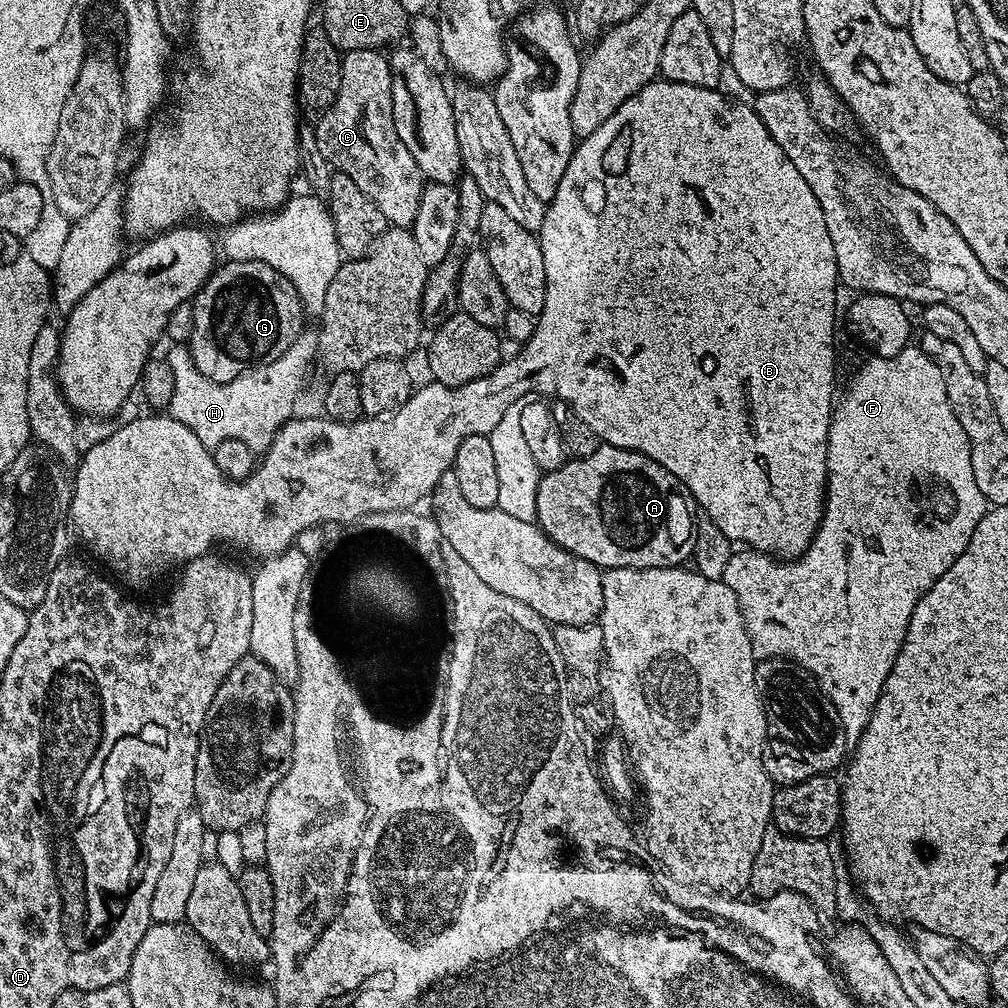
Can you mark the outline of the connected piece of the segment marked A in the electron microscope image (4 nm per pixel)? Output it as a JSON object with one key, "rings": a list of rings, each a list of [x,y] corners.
{"rings":[[[601,443],[592,453],[569,459],[558,470],[541,475],[538,498],[536,499],[535,523],[562,550],[569,551],[570,554],[577,555],[578,558],[588,560],[601,570],[609,568],[679,568],[683,565],[685,559],[691,557],[694,550],[692,534],[694,531],[694,517],[697,511],[698,505],[686,490],[684,483],[678,478],[674,478],[674,474],[670,474],[670,470],[666,470],[666,466],[658,466],[658,462],[648,460],[641,452],[619,448],[613,444]]]}

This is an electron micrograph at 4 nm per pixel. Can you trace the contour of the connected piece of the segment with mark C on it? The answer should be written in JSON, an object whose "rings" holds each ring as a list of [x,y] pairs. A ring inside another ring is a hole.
{"rings":[[[363,48],[343,53],[342,86],[338,98],[323,113],[324,116],[314,124],[316,145],[322,158],[337,172],[344,172],[358,185],[358,190],[382,210],[385,221],[393,228],[411,229],[414,218],[418,216],[418,202],[426,183],[424,175],[418,170],[418,162],[410,158],[410,150],[398,138],[394,130],[392,117],[392,71],[388,57],[383,51],[374,48]]]}

